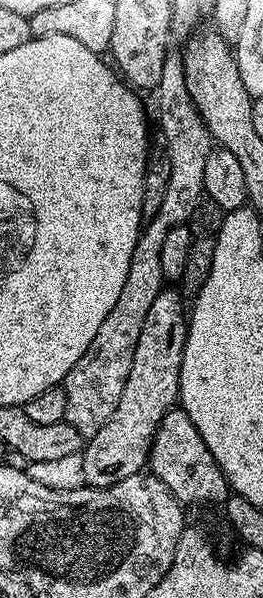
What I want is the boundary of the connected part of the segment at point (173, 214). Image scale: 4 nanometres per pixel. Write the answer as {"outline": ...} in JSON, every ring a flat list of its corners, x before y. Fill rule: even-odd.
{"outline":[[179,52,168,53,165,64,161,68,161,80,153,91,155,110,159,113,159,130,163,133,162,145,167,148,169,156,169,184,165,187,165,197,161,199,161,208,157,208,157,216,146,219,139,231,139,239,133,248,133,256,129,260,129,276,121,282,121,296,117,296,117,304,113,304,113,312,105,316,105,324,97,328,97,336,89,348,85,348,85,356,73,364,73,368,64,373,61,387,65,394,65,420,83,434,84,439,91,438,113,416,113,408,117,408,117,400,121,400,121,388,125,388,125,380,129,376,129,364,133,364,133,352,137,348,137,336,141,336,141,324,145,324,145,315,157,300,159,291,164,289,165,281,161,272,161,244,171,228,183,223,190,223,193,212,199,202,204,201,203,185,205,184,205,160,213,148,209,128,205,128,205,120,197,112,193,104,193,96,189,96,189,88,185,80,183,55]]}

